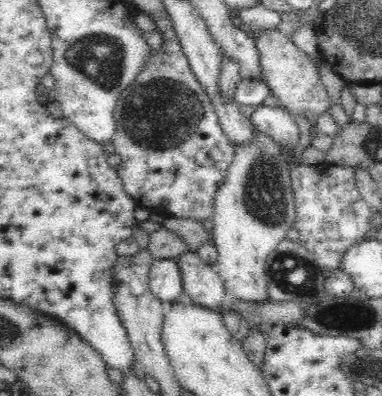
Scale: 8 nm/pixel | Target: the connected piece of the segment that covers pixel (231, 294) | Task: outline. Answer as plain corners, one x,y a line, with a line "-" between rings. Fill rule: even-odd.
253,125
253,136
245,144
233,143
233,162
225,170
225,178
215,190
213,196
213,212
211,212
212,232
211,241
217,248
218,260
213,264
218,276
225,283
226,295
232,300
249,303
263,303
268,300
268,282
266,281
268,256
275,252
286,234
294,228
296,221
296,202
292,180
290,179
290,165
282,155
281,147
264,132

